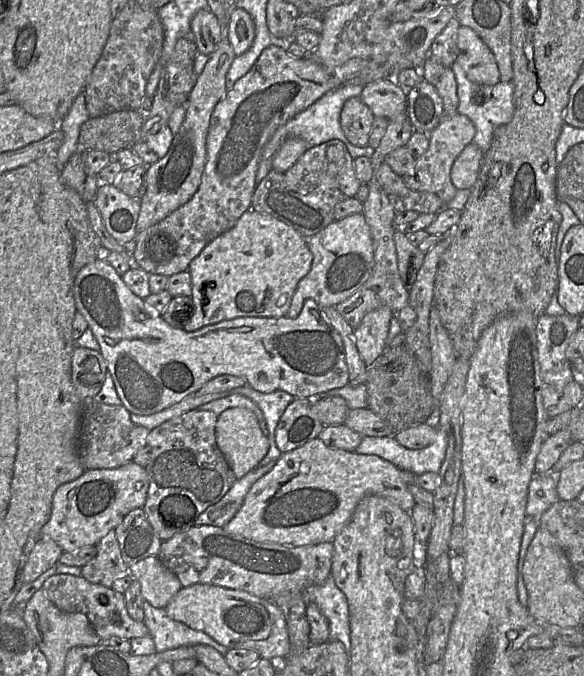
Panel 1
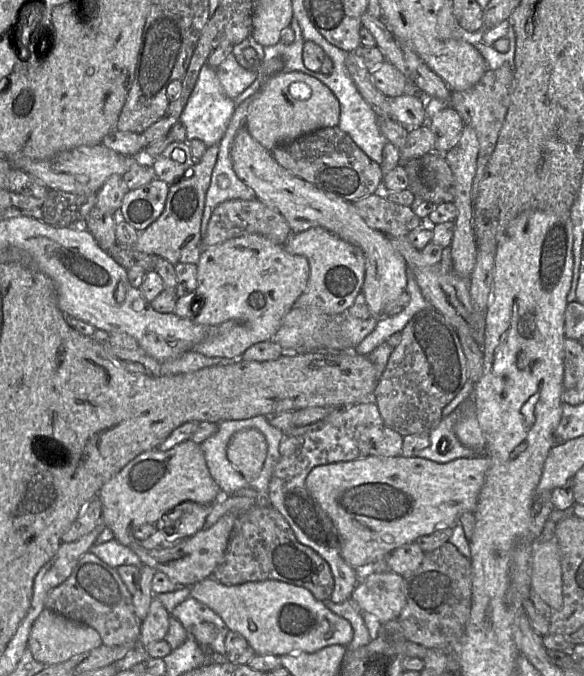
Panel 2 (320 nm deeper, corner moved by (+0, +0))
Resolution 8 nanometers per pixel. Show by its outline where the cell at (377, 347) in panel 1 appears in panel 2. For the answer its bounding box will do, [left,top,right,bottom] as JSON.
[230,126,407,317]

